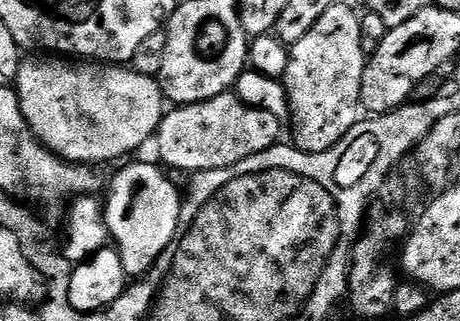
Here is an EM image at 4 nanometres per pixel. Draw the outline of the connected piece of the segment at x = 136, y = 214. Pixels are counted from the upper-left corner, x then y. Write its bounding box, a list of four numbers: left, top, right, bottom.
[103,163,183,277]

